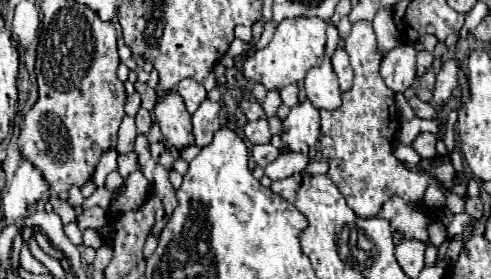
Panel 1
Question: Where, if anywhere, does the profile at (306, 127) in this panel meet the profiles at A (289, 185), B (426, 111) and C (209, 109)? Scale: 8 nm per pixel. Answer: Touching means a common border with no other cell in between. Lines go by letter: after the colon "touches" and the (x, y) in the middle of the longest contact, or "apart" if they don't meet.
A: apart
B: apart
C: apart

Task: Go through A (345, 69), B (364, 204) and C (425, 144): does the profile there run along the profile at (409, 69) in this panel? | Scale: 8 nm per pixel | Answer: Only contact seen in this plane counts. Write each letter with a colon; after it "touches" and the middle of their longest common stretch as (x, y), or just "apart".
A: apart
B: touches (382, 78)
C: apart

